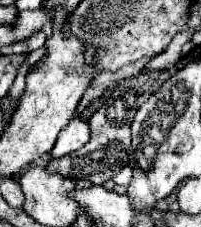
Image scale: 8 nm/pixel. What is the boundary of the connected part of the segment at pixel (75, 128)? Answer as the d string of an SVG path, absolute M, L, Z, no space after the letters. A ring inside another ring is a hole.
M73 118L69 122L69 126L61 130L61 134L51 150L51 156L61 158L65 154L71 154L71 152L83 148L87 144L87 140L89 140L89 124L85 120Z

